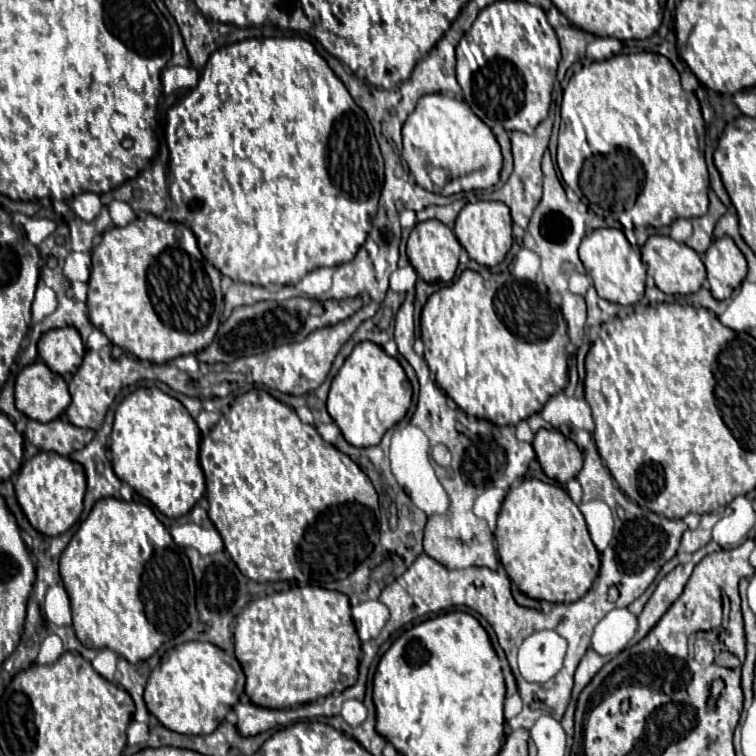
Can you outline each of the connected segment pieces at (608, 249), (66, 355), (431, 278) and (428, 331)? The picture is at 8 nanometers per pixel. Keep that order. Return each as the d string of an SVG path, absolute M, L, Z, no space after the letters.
M596 228L588 236L584 236L580 246L580 260L586 268L586 274L594 280L598 296L630 306L636 304L644 296L644 284L646 284L646 268L640 260L640 252L630 246L622 230L616 228Z
M74 328L50 330L38 342L38 354L50 370L68 376L78 370L84 358L84 344Z
M426 220L426 222L418 222L414 226L414 230L410 232L406 252L408 252L410 264L416 268L418 276L424 282L440 282L442 284L442 282L450 282L454 278L462 246L460 246L458 238L454 236L454 232L446 224L442 224L440 220Z
M464 270L460 278L432 294L422 310L420 328L424 342L424 358L438 386L458 404L460 410L506 426L518 424L538 414L546 400L564 390L568 382L568 332L560 310L550 310L548 300L540 296L534 284L518 282L510 276L482 278L474 270Z

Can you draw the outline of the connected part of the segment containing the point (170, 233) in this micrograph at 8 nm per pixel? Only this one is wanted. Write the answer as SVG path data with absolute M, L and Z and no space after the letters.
M154 214L136 218L124 228L112 226L92 250L92 270L88 282L88 316L114 346L132 352L140 360L164 364L182 354L204 350L220 324L224 296L220 290L220 272L200 254L192 230L178 222L164 222Z

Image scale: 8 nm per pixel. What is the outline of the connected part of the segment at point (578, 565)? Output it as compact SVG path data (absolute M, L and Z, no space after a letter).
M528 478L522 484L512 486L508 490L500 510L502 514L498 514L498 524L494 532L496 552L510 580L518 584L518 588L526 596L546 602L574 602L590 590L600 570L600 554L590 540L580 508L572 502L564 488L556 484L546 484L536 478Z

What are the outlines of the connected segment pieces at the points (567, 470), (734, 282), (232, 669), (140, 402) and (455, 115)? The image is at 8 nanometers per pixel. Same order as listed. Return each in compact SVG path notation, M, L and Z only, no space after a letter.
M540 428L532 446L544 474L558 484L566 484L582 470L582 450L558 430Z
M730 236L712 242L704 254L704 266L716 300L730 298L732 290L746 278L746 258Z
M184 642L180 646L170 648L162 658L160 664L152 670L144 700L148 710L170 730L180 734L212 734L216 726L224 720L224 716L232 710L244 690L244 672L234 656L228 656L224 650L210 642Z
M156 386L134 390L116 408L110 446L114 472L168 518L188 514L206 490L198 450L200 430L196 422L176 398Z
M442 94L422 96L402 126L402 140L402 156L408 162L416 184L432 194L450 196L468 190L490 188L500 178L500 144L492 130L470 110L470 106L466 106L464 100Z

